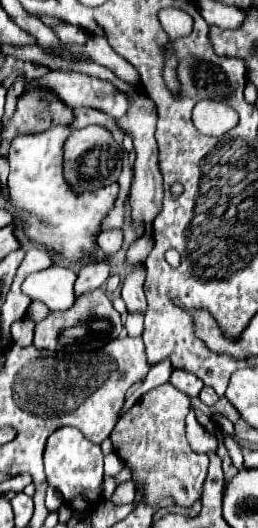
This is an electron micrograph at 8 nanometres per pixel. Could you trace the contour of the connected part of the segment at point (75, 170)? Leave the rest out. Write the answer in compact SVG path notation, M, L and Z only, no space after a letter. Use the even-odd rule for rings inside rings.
M88 126L82 130L72 132L66 138L64 144L64 176L66 182L70 184L70 188L74 186L74 190L78 192L94 192L96 188L102 188L110 182L116 182L120 176L120 168L122 168L122 148L118 148L118 144L112 140L110 132L106 128L100 126Z

